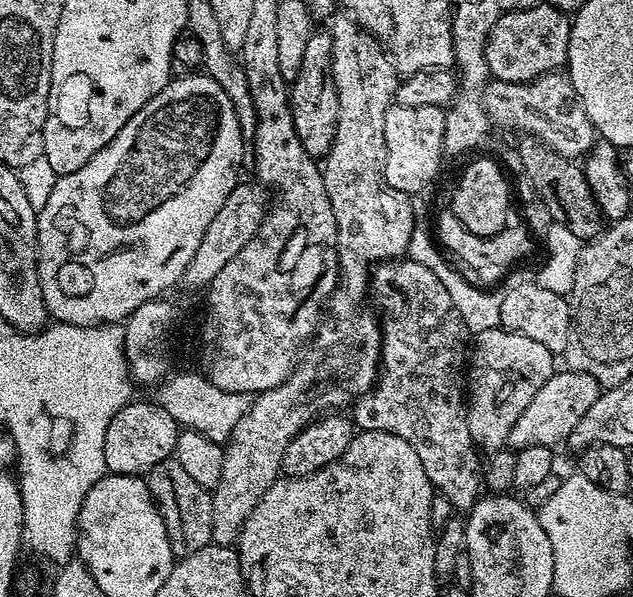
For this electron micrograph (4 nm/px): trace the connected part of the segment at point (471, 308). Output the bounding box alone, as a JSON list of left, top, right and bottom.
[407,197,502,333]

